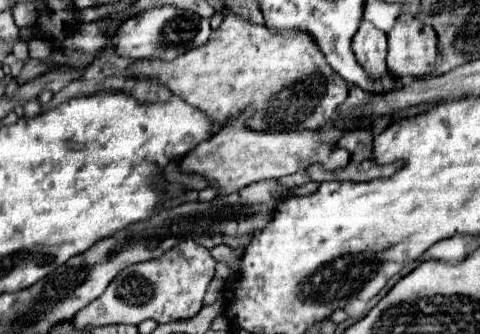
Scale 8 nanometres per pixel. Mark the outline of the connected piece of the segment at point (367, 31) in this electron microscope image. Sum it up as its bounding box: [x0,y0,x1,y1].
[353,21,387,81]

